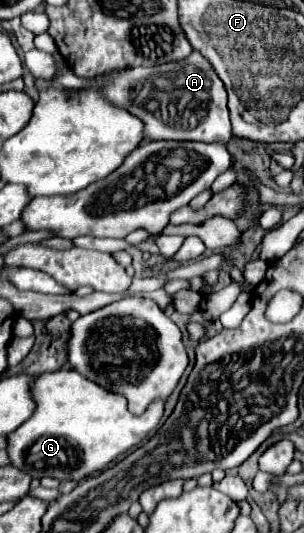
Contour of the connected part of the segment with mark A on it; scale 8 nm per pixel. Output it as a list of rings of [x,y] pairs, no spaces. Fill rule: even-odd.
[[[193,51],[185,61],[173,61],[149,69],[147,67],[125,69],[109,75],[111,75],[111,85],[91,87],[91,89],[99,89],[107,99],[117,103],[119,107],[133,111],[133,115],[137,115],[145,123],[147,139],[177,139],[177,141],[203,141],[203,143],[231,141],[233,133],[229,123],[225,85],[217,77],[211,63],[201,53]],[[171,101],[175,101],[175,111],[167,111]]]

